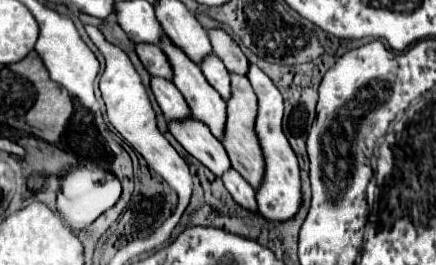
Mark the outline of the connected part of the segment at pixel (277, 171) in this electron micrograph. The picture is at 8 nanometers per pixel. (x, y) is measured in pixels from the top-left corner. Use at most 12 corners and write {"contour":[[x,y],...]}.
{"contour":[[250,63],[256,135],[266,161],[258,211],[286,221],[300,207],[300,167],[282,131],[282,95]]}

